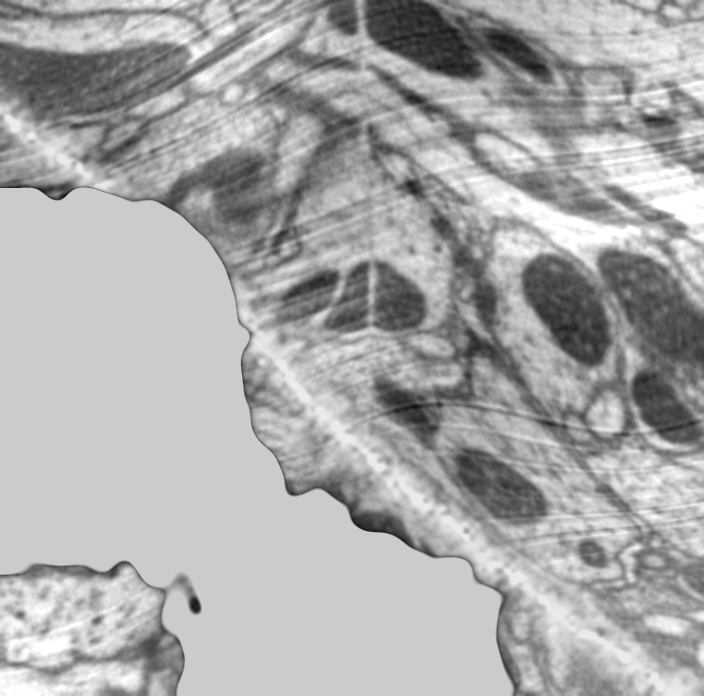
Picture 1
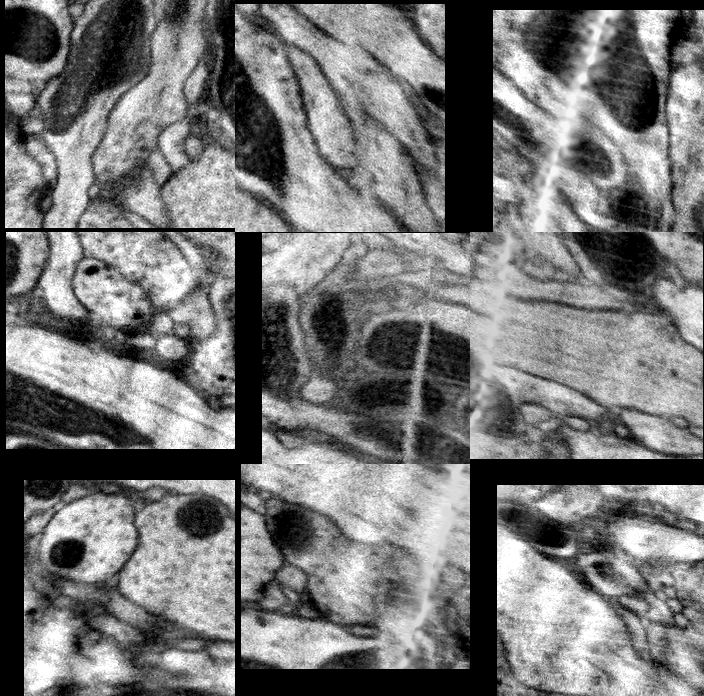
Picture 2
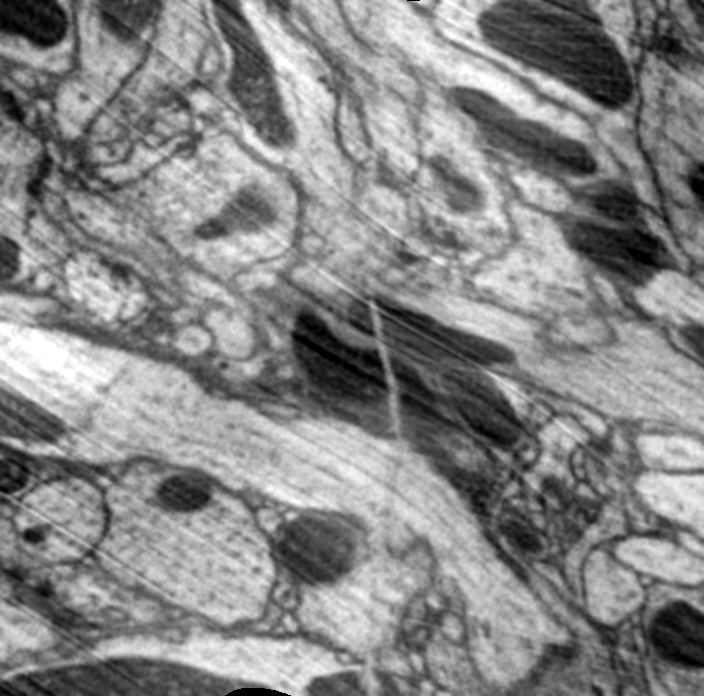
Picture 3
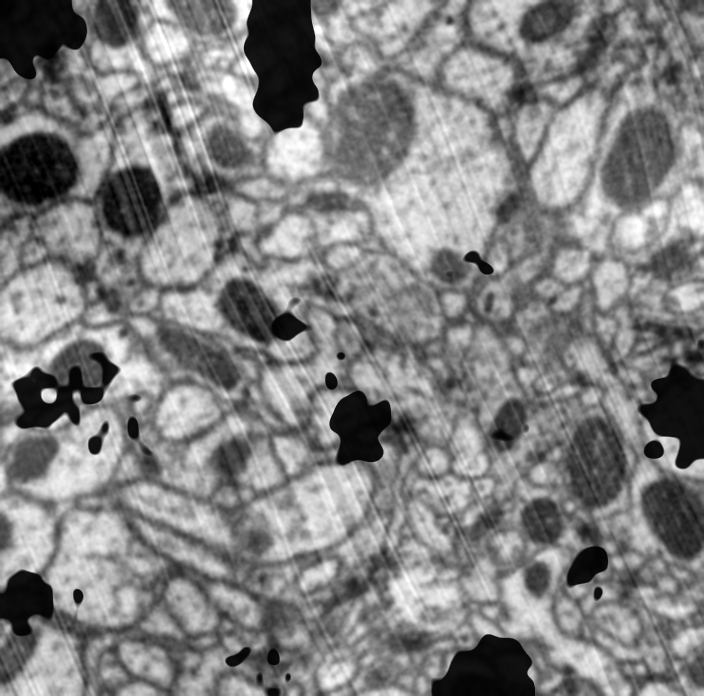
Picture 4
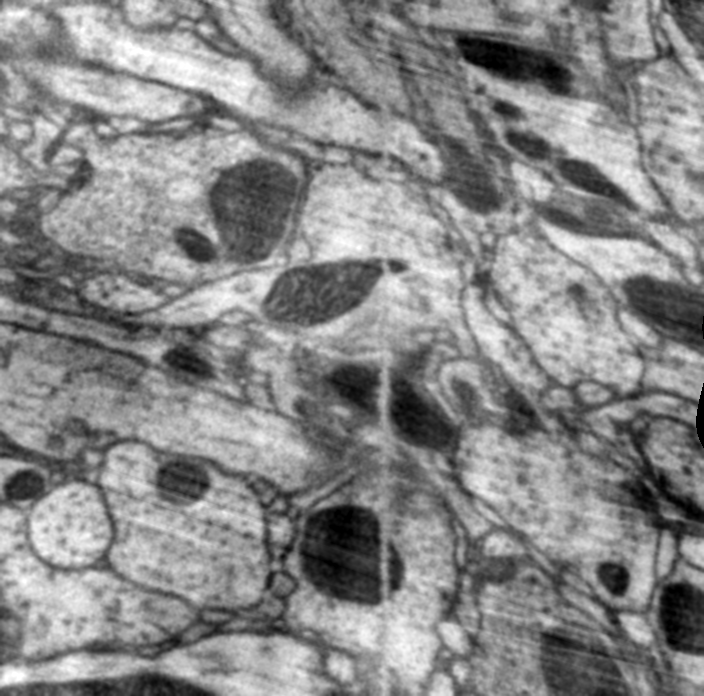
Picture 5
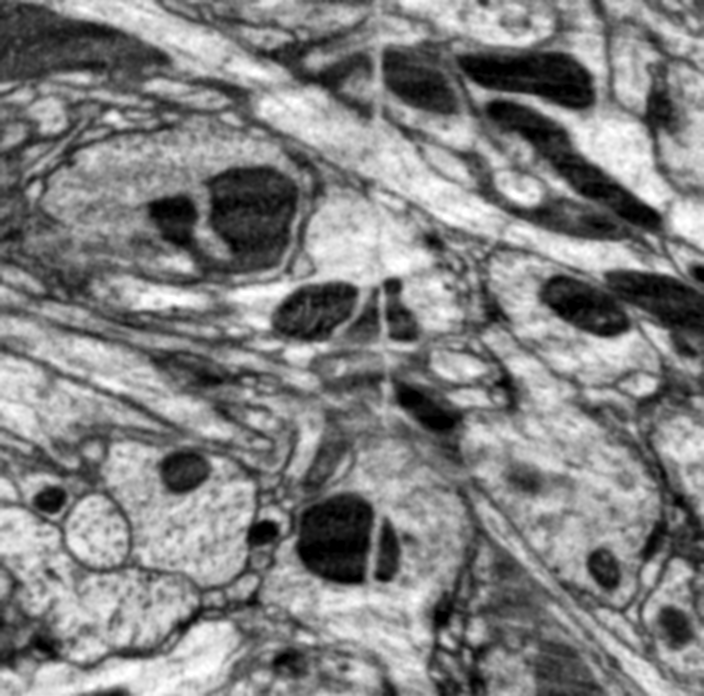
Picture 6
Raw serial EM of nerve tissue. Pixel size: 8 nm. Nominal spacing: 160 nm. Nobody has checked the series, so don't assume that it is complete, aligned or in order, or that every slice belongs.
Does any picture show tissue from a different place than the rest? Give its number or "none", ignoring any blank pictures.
4

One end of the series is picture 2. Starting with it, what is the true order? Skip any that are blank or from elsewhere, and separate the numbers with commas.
2, 3, 5, 6, 1

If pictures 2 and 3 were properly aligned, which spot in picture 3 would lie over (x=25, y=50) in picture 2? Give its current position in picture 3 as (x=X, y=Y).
(x=23, y=29)

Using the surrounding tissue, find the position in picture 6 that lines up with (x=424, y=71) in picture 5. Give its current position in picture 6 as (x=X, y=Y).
(x=413, y=80)

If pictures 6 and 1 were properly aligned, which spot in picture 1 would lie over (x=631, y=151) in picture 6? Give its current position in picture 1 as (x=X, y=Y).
(x=616, y=143)

